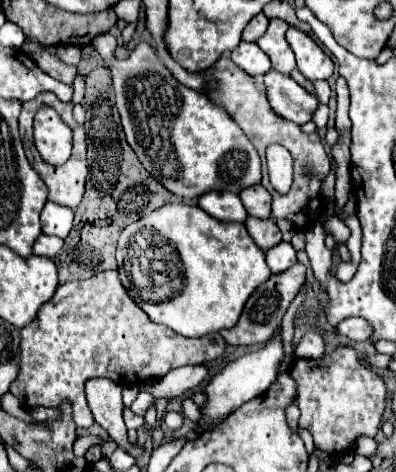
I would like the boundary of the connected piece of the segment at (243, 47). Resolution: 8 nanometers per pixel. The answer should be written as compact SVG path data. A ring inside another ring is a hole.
M240 42L238 48L232 50L230 54L232 62L244 70L248 76L264 76L270 70L270 60L268 56L254 44L250 42Z

